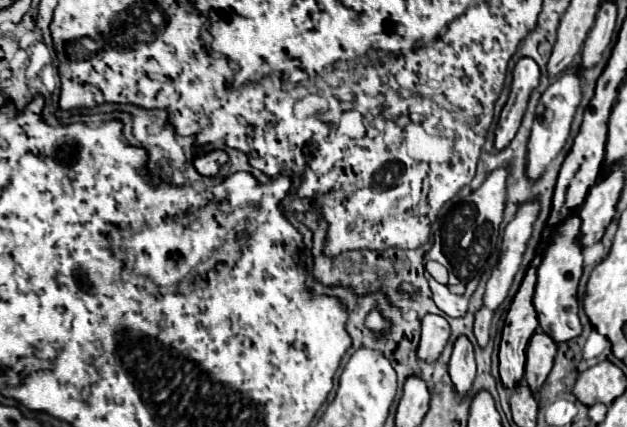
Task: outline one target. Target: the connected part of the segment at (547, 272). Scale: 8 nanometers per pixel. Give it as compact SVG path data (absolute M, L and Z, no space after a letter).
M577 213L561 223L549 241L543 261L537 269L537 285L533 295L533 305L537 309L539 325L545 333L553 337L553 341L569 341L581 333L581 323L577 317L577 283L583 271L583 249L579 245L579 217Z

